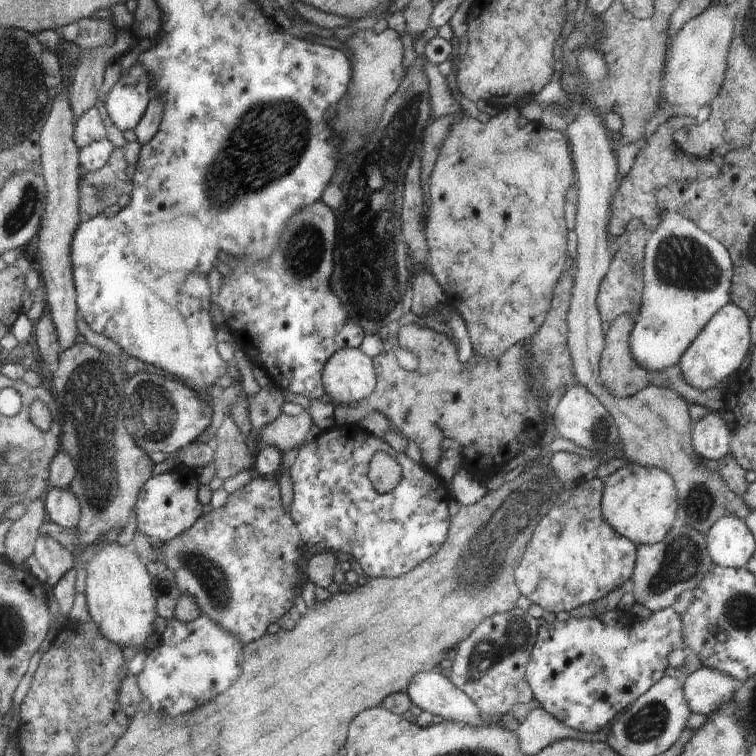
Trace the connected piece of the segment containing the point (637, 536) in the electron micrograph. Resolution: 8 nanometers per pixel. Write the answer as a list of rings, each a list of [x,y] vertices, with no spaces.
[[[636,462],[615,470],[604,480],[606,500],[601,500],[606,520],[622,532],[622,536],[636,544],[653,545],[660,543],[669,534],[679,502],[676,502],[676,488],[672,477],[665,470],[640,465]]]

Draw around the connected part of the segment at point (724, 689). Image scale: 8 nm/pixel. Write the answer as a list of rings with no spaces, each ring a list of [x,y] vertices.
[[[700,667],[686,676],[686,700],[696,714],[711,715],[733,698],[739,687],[731,676],[708,667]]]

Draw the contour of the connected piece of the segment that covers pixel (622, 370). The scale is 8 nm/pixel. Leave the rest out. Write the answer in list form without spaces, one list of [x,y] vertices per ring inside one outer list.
[[[620,315],[611,324],[605,327],[605,350],[601,359],[601,380],[605,383],[610,393],[619,399],[625,399],[636,395],[638,391],[654,385],[655,387],[664,387],[674,389],[680,396],[685,397],[690,404],[702,405],[708,407],[711,411],[720,412],[724,410],[724,401],[722,400],[722,388],[712,389],[712,394],[706,394],[702,389],[695,389],[685,380],[680,365],[668,367],[661,371],[650,371],[640,366],[631,354],[629,345],[630,335],[632,334],[634,320],[628,315]]]

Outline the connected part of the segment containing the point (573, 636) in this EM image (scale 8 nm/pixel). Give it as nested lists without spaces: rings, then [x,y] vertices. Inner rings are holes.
[[[673,607],[653,612],[644,624],[632,624],[628,616],[620,616],[614,624],[604,624],[597,618],[567,616],[560,616],[555,622],[542,621],[525,679],[541,707],[562,724],[584,732],[598,732],[618,712],[636,702],[636,698],[640,699],[654,682],[664,678],[668,654],[685,646],[683,628],[682,616]]]

